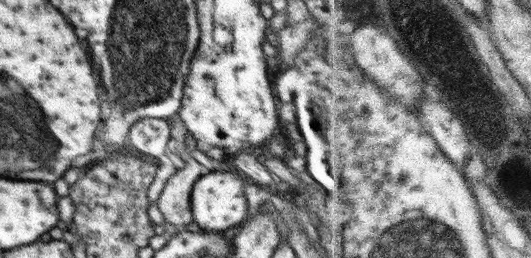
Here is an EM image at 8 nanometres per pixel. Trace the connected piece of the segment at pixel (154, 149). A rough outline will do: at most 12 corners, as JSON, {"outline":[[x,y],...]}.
{"outline":[[143,118],[128,142],[154,161],[165,156],[170,125]]}

